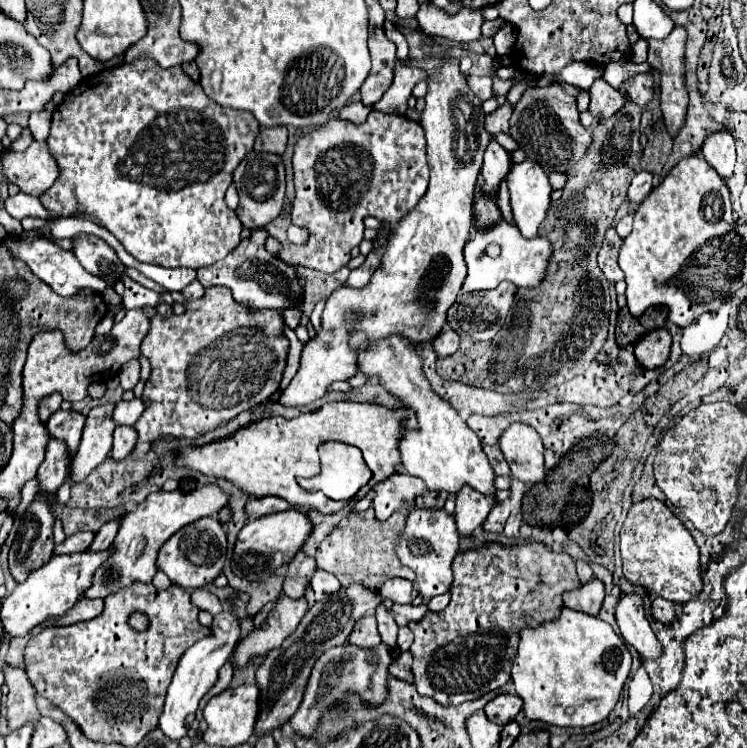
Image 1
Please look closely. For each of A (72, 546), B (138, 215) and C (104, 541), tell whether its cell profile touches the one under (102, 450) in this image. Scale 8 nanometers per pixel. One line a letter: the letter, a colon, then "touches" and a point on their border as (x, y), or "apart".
A: apart
B: apart
C: apart

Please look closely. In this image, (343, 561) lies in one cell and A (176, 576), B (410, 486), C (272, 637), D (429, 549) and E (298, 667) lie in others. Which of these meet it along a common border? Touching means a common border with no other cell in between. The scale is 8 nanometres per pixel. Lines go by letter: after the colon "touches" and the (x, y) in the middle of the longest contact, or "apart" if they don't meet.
A: apart
B: touches (388, 518)
C: apart
D: touches (397, 553)
E: touches (362, 585)

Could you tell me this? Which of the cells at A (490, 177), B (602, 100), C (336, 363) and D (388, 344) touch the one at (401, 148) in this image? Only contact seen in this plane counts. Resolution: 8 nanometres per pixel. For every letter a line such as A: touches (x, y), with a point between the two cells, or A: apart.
A: apart
B: apart
C: touches (428, 173)
D: apart

